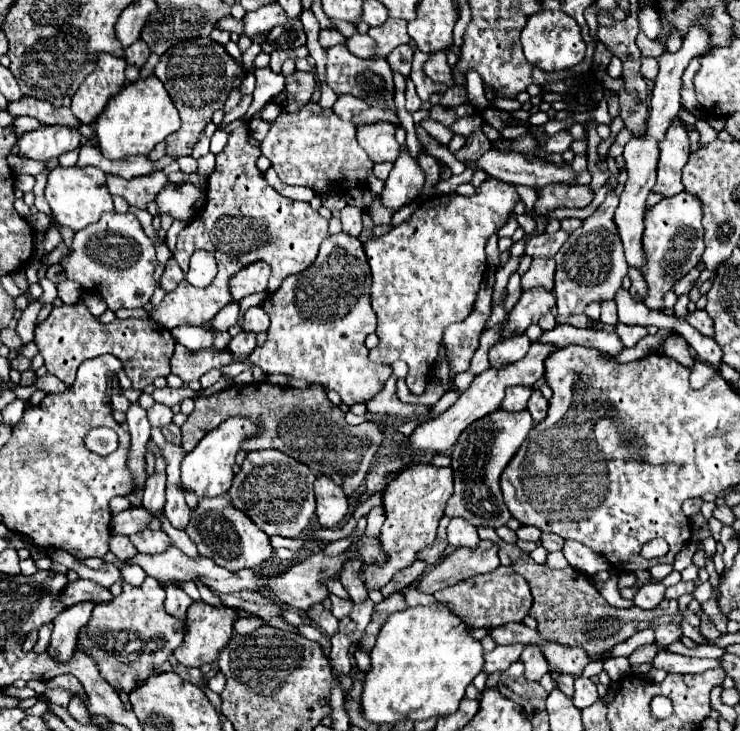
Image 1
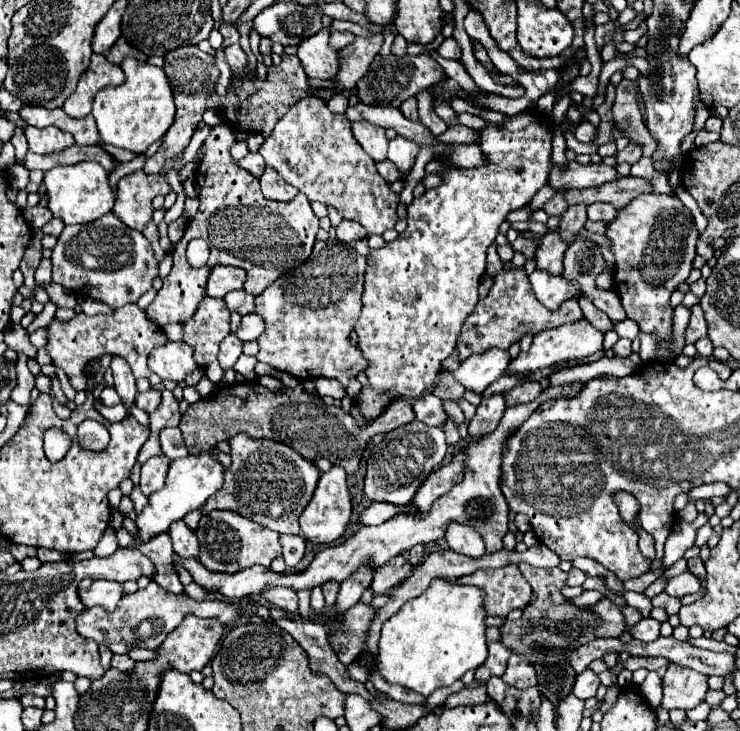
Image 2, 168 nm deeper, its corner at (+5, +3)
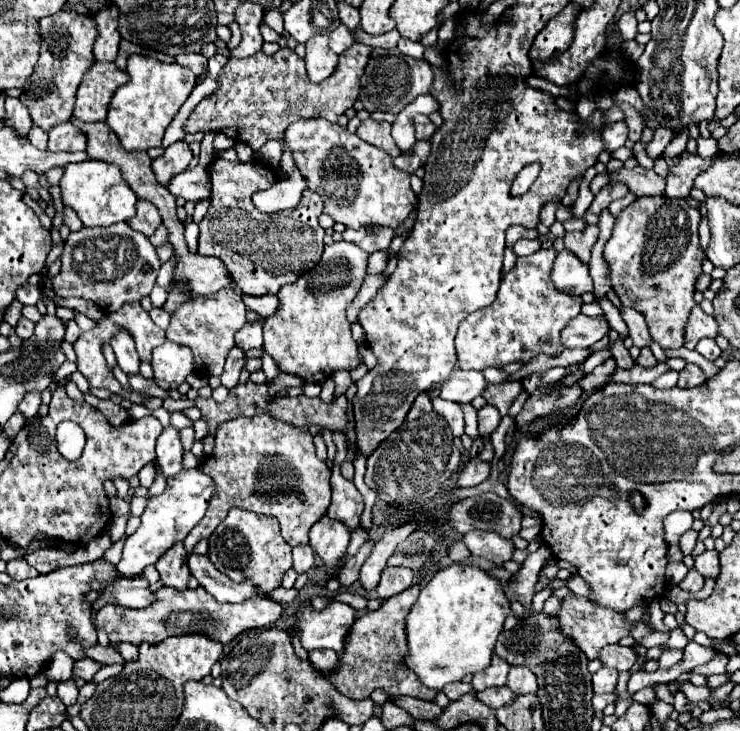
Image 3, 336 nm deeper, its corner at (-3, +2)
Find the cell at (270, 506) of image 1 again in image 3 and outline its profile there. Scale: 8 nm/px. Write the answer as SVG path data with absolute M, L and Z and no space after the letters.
M260 414L260 416L252 416L252 418L238 416L234 420L220 424L220 428L216 432L216 448L204 460L200 470L204 474L212 476L212 480L216 482L216 492L208 504L204 518L184 538L184 546L186 546L188 554L192 554L198 540L208 538L216 530L216 526L226 518L228 510L234 506L238 506L242 510L256 512L256 514L274 516L280 522L280 532L290 546L308 544L308 532L310 532L312 524L324 516L324 512L328 510L328 500L332 498L330 468L326 466L326 462L316 458L316 448L312 444L310 432L304 432L304 430L298 430L290 424L274 420L268 414Z

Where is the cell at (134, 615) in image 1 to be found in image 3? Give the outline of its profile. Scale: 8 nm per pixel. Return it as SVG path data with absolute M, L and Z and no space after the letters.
M162 586L158 592L154 592L156 600L142 610L128 610L122 606L104 606L94 616L94 626L98 630L104 630L114 646L122 642L130 642L134 646L140 646L142 642L156 644L160 640L166 640L170 636L180 634L206 634L212 640L218 640L222 644L236 638L240 632L250 628L266 628L274 624L282 614L282 604L272 602L268 598L250 598L240 604L220 604L208 596L204 588L196 590L176 590L170 586Z

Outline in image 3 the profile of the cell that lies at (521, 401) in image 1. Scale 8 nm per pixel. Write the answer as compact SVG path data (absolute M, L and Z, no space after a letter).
M486 404L484 408L478 410L478 432L482 438L488 438L500 424L500 412L496 406Z

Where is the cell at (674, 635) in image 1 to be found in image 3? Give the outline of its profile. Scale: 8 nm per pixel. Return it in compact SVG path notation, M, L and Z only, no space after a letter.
M568 596L568 598L564 598L562 610L556 614L556 618L560 620L562 632L566 636L570 636L582 648L582 652L588 656L588 660L598 658L598 652L604 646L618 644L634 628L634 624L626 620L626 614L612 612L612 608L604 608L604 606L596 604L594 600L588 600L588 598L582 598L582 596Z

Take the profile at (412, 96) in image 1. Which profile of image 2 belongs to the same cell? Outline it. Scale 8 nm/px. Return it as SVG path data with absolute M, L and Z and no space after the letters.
M412 97L412 99L406 99L406 101L402 103L400 111L404 113L406 119L410 119L410 121L418 121L418 103L416 103L414 97Z

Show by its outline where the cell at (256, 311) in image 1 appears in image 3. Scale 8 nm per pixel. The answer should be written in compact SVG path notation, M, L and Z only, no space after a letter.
M246 322L236 334L236 346L242 350L252 350L262 346L262 322Z

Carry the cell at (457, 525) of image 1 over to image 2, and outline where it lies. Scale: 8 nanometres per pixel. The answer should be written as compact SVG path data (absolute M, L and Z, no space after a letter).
M450 523L446 531L446 541L452 551L468 555L468 557L482 557L484 555L484 539L482 535L468 525Z

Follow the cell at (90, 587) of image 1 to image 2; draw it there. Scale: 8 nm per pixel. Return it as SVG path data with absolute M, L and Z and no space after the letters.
M94 581L86 591L80 591L84 607L100 605L106 611L114 611L122 597L124 597L122 585L116 581Z

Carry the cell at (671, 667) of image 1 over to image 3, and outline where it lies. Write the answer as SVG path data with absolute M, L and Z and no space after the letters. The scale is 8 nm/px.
M610 644L600 650L600 660L608 668L616 668L618 672L628 672L636 663L637 654L632 648L624 648L620 644Z

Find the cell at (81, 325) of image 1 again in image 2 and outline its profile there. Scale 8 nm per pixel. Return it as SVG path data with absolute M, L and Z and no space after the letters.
M128 303L120 309L116 309L112 315L76 315L72 321L68 323L60 323L60 321L52 321L52 325L48 327L48 353L52 357L52 363L56 367L62 367L64 373L72 379L72 387L76 391L84 391L86 389L86 369L88 363L96 357L100 357L102 353L116 353L120 357L124 357L130 367L132 373L136 377L148 377L150 369L148 369L148 355L154 347L160 347L168 341L168 337L162 333L160 327L156 327L156 323L152 323L146 313L136 305L136 303Z

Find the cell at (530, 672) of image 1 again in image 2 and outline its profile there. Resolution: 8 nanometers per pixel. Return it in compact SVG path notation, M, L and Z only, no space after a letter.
M512 655L508 659L508 667L506 667L506 673L502 675L502 679L512 687L528 689L528 687L536 685L536 671L526 659L520 659L520 655Z

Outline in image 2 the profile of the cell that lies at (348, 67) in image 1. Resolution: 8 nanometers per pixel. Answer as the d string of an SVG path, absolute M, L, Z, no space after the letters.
M328 29L318 31L316 35L304 39L298 45L298 59L302 63L304 73L310 79L334 79L338 71L338 53L328 47Z

